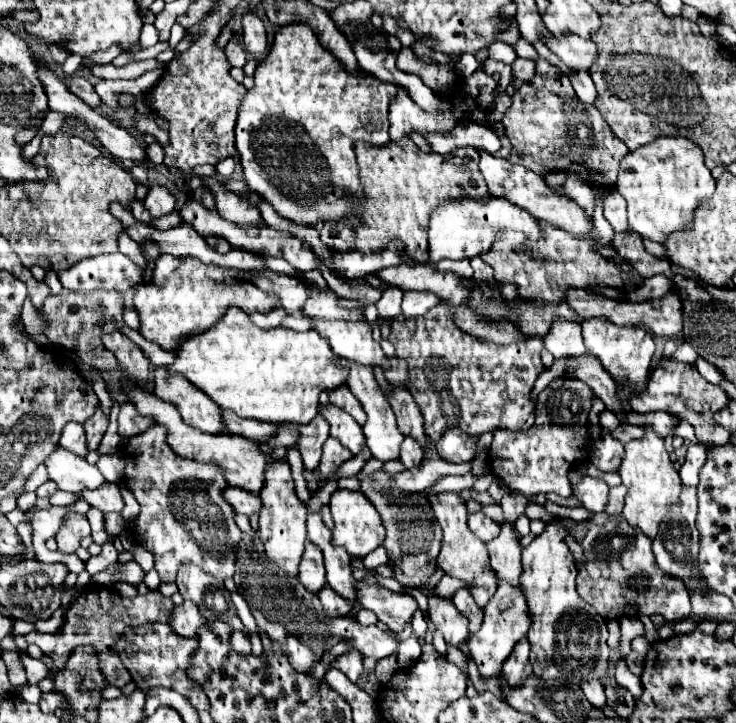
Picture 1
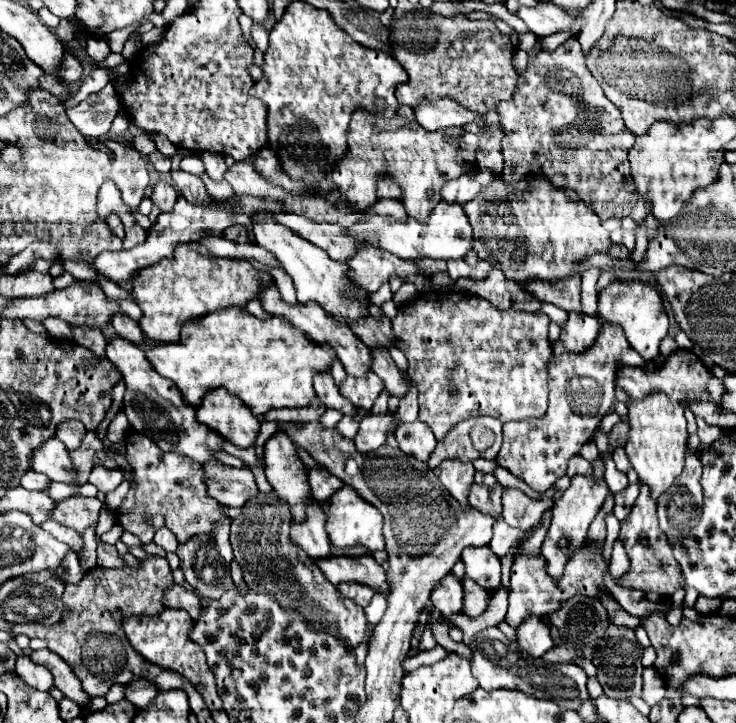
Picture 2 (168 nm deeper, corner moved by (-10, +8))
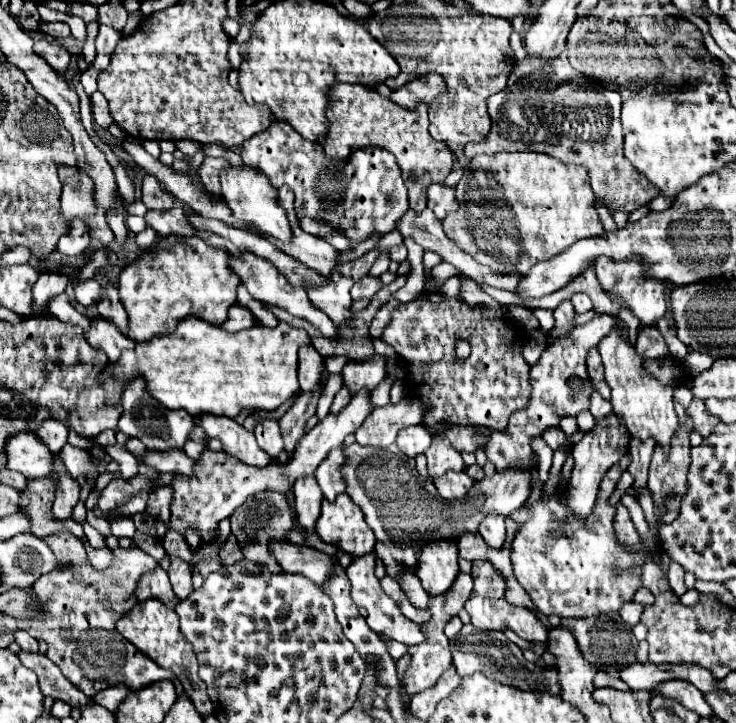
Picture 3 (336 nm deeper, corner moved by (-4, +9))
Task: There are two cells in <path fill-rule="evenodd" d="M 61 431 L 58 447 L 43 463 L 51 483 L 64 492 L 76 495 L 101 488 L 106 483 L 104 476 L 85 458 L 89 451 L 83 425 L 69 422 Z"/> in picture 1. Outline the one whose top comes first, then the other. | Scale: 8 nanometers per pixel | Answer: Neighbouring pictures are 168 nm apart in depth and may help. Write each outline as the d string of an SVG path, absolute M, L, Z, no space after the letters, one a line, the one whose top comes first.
M69 422L62 428L62 434L58 439L58 446L65 448L66 451L77 454L78 456L87 456L88 446L86 445L86 433L83 425L75 422Z
M58 446L45 461L43 464L46 466L49 480L51 480L51 483L55 483L55 487L64 492L81 495L85 490L96 490L106 483L97 466L92 466L86 461L85 457L66 451L65 448Z

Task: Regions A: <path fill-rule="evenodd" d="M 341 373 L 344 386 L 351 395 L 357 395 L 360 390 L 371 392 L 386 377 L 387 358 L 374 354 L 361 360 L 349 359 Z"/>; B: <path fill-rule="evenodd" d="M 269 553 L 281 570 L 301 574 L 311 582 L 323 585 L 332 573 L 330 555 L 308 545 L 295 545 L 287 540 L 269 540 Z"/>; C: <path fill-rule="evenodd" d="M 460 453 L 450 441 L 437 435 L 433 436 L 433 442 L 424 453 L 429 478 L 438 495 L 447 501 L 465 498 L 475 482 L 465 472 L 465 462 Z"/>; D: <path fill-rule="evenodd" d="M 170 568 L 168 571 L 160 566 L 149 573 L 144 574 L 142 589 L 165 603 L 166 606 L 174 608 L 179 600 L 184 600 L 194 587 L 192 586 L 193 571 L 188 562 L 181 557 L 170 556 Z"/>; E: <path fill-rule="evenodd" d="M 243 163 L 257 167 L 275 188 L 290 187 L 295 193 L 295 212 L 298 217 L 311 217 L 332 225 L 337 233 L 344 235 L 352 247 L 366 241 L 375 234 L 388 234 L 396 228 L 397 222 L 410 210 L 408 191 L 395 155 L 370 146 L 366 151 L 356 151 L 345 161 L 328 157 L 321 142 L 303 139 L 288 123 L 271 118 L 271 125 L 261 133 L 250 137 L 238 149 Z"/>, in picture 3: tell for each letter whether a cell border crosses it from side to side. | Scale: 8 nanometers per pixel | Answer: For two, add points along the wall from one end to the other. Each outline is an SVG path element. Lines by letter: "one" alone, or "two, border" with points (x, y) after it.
A: one
B: one
C: two, border (464, 470), (448, 470), (444, 474), (431, 478)
D: two, border (167, 571), (170, 586), (179, 599)
E: one

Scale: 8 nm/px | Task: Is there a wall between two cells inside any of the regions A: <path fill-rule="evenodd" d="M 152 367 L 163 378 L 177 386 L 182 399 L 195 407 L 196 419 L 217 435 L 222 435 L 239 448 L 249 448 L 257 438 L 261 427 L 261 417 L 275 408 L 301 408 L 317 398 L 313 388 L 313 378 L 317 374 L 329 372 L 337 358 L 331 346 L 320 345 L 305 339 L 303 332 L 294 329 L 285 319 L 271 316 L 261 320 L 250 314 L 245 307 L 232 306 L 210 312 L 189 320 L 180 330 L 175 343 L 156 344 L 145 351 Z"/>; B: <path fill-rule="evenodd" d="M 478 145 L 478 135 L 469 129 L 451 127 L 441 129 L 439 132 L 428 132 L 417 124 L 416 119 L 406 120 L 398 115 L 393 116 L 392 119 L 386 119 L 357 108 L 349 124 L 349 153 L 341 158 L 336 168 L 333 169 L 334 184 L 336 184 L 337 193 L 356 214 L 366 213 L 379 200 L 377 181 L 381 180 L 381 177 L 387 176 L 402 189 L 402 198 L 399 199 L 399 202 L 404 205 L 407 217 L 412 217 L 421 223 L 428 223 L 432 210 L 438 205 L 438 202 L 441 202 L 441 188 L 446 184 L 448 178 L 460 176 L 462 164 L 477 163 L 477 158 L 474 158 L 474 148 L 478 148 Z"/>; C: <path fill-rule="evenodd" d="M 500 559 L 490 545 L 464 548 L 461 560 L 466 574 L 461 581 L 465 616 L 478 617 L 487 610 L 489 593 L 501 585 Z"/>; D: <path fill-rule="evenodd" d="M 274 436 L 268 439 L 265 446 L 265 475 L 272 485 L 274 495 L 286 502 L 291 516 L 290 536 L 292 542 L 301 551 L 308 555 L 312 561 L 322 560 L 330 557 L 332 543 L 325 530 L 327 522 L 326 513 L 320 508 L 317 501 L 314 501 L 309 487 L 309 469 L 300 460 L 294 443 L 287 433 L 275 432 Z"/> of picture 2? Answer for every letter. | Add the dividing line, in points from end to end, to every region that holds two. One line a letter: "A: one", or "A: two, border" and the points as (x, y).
A: two, border (195, 407), (208, 390), (220, 386), (235, 395), (260, 418)
B: one
C: two, border (465, 577), (473, 579), (488, 593)
D: two, border (314, 501), (307, 508), (306, 518), (303, 522), (291, 523)

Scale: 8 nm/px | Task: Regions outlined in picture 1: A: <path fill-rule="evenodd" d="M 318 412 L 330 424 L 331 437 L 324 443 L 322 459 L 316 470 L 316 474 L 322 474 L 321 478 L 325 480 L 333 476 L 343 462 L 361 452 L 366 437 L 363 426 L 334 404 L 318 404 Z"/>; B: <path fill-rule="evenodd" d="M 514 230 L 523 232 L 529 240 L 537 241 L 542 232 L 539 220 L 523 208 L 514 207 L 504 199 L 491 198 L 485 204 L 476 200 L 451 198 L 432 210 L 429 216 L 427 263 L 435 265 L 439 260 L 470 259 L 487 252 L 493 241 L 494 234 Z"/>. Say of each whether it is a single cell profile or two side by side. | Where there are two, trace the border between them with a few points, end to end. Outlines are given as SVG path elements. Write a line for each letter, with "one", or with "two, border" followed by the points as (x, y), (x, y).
A: two, border (331, 437), (335, 437), (355, 454)
B: one

